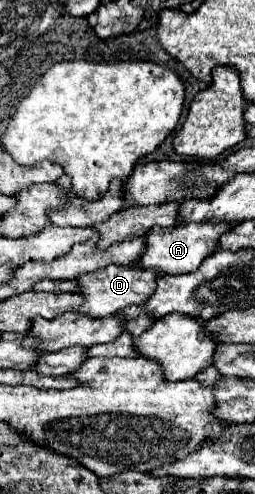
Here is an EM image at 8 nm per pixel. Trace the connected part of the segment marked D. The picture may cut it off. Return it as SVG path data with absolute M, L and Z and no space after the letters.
M108 265L98 269L96 273L86 273L78 277L78 293L86 297L84 305L80 307L82 313L90 317L104 317L118 313L124 307L134 303L146 303L156 291L156 277L160 273L156 269L142 269L140 265Z

